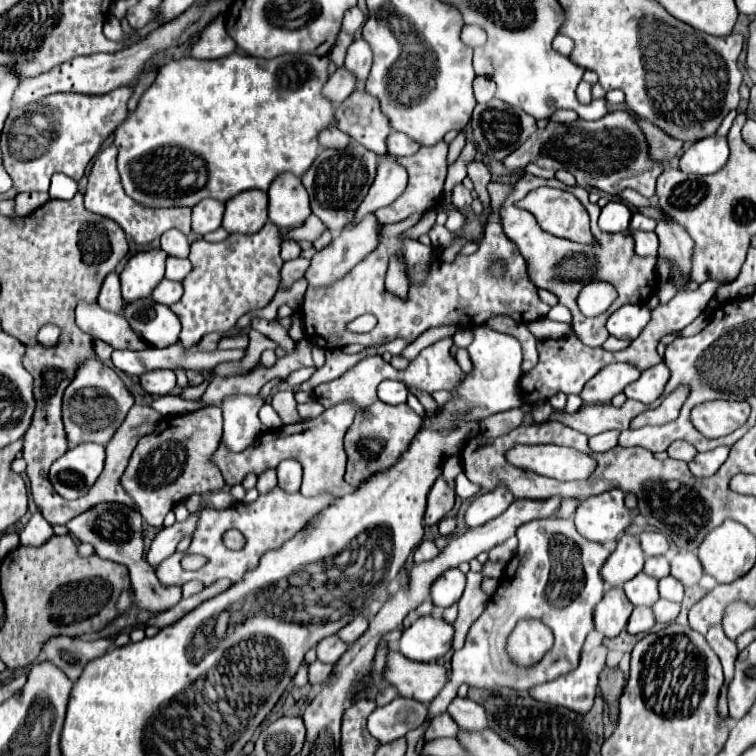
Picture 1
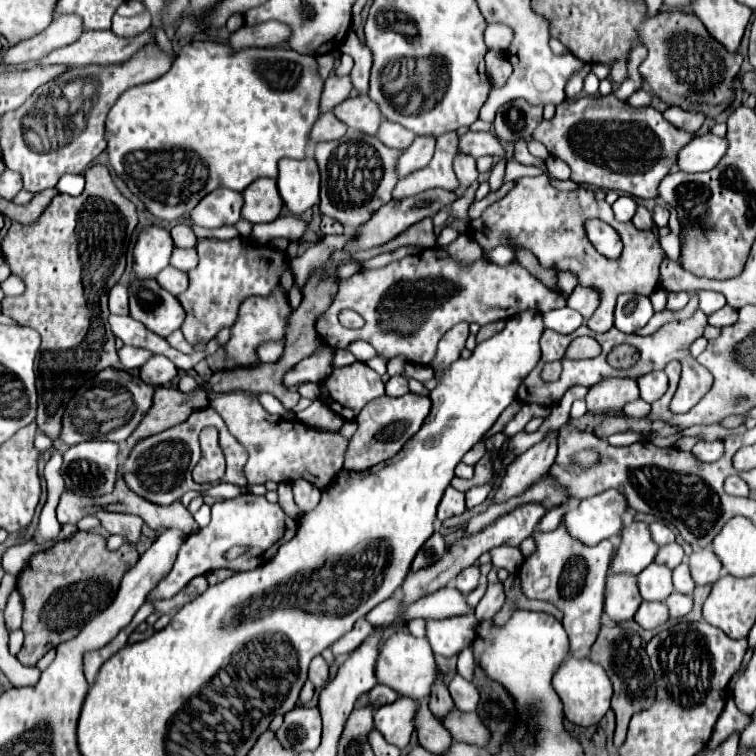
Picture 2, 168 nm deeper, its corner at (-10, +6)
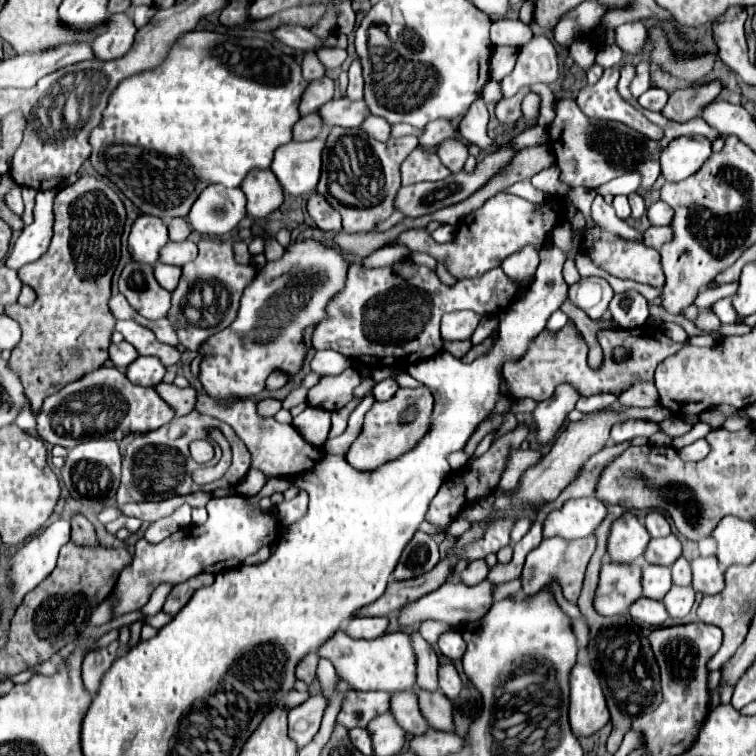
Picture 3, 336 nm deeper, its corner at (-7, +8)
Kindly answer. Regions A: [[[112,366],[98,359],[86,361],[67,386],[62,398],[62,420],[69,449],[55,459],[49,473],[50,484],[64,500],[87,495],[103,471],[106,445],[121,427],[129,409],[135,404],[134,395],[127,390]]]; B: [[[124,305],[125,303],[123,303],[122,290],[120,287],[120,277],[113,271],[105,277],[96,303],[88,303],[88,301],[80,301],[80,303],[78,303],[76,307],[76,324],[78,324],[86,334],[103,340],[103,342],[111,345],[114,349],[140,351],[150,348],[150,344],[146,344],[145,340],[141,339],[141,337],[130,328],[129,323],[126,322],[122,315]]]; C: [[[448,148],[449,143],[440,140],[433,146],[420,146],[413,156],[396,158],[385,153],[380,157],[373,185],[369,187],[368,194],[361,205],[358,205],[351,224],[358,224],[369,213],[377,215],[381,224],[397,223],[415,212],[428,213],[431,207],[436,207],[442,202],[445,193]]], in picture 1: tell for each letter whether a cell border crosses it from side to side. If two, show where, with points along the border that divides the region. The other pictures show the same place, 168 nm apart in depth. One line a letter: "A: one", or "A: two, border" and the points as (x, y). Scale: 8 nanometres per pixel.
A: two, border (69, 447), (84, 442), (98, 443), (105, 447)
B: two, border (96, 303), (104, 309), (121, 313)
C: two, border (398, 158), (397, 160), (408, 176), (405, 187), (393, 201), (377, 208), (373, 212)

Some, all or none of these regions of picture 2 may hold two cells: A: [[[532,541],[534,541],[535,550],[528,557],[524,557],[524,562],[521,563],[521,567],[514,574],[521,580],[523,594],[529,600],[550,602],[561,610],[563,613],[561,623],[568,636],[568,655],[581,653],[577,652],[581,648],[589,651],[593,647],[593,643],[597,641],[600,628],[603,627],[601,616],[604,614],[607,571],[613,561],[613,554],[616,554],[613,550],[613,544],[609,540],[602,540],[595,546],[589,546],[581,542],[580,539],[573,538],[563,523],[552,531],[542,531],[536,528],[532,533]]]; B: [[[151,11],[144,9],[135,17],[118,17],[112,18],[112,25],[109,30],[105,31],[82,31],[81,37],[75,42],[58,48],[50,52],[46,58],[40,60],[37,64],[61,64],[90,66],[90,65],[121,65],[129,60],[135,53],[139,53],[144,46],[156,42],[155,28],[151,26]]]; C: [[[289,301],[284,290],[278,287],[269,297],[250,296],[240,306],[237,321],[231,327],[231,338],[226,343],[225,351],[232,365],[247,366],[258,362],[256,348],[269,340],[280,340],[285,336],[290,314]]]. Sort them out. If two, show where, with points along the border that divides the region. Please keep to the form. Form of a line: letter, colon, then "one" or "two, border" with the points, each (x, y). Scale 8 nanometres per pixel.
A: one
B: two, border (151, 26), (141, 33), (129, 35), (116, 34), (109, 29)
C: one

